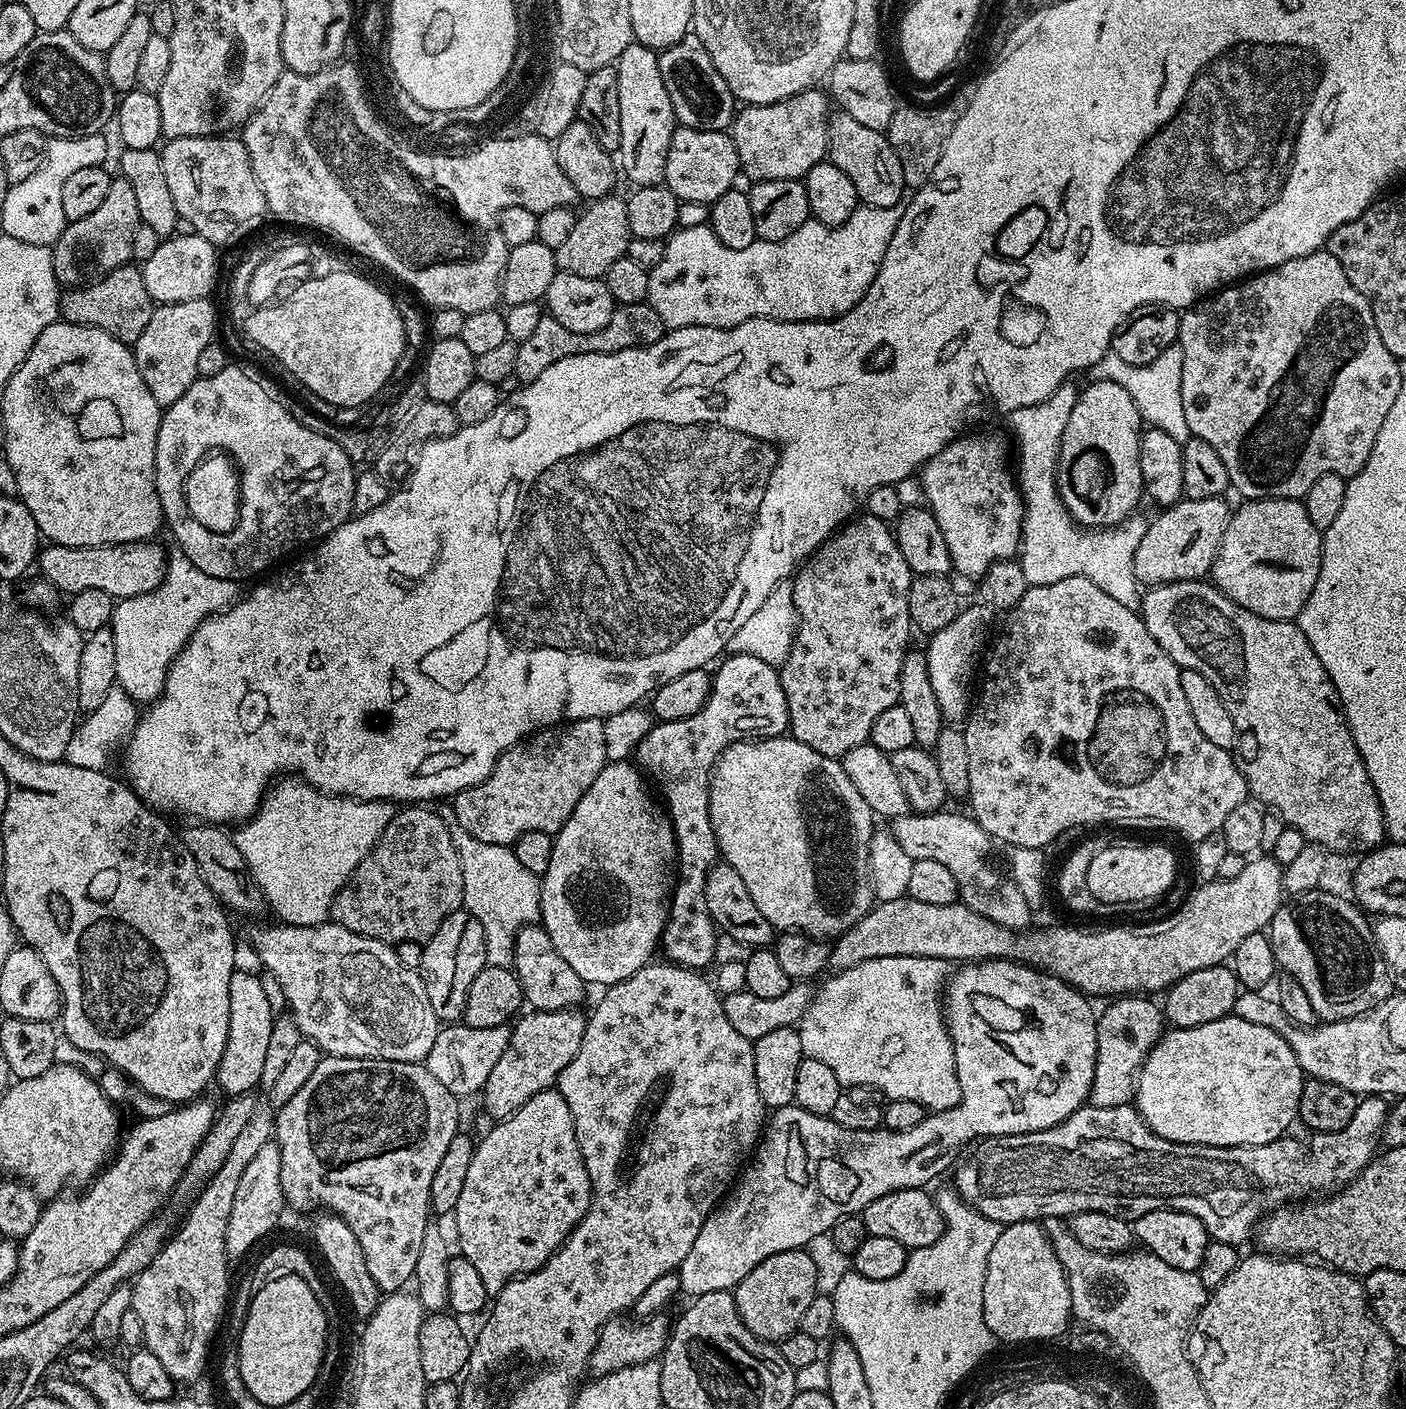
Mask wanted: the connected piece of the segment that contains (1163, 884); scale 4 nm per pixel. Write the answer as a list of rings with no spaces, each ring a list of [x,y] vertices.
[[[1128,844],[1125,848],[1105,846],[1091,857],[1092,865],[1086,873],[1086,886],[1101,905],[1140,904],[1143,900],[1156,900],[1176,880],[1176,856],[1164,844]]]

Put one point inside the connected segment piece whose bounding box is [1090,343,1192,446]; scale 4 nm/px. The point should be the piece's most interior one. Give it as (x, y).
(1156, 388)

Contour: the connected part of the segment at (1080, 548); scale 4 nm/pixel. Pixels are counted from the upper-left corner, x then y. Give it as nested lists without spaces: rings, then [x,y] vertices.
[[[1066,382],[1058,386],[1046,402],[1019,408],[1010,414],[1012,432],[1020,447],[1018,483],[1026,509],[1018,562],[1029,586],[1081,576],[1090,578],[1094,586],[1106,590],[1106,594],[1122,602],[1122,606],[1139,609],[1142,588],[1134,574],[1134,550],[1138,550],[1138,542],[1142,542],[1142,534],[1146,534],[1148,520],[1140,514],[1133,514],[1115,527],[1081,527],[1068,515],[1060,491],[1056,488],[1056,463],[1062,434],[1070,422],[1077,395],[1078,388],[1072,382]]]

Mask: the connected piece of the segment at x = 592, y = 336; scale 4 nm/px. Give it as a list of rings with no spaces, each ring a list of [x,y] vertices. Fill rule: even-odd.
[[[647,302],[642,304],[617,304],[612,312],[610,322],[602,326],[602,330],[594,330],[590,334],[578,334],[574,330],[566,330],[562,322],[547,314],[538,322],[534,334],[526,338],[526,342],[516,345],[518,362],[514,373],[515,379],[521,385],[530,383],[542,370],[554,366],[554,362],[562,362],[562,358],[570,358],[574,354],[590,354],[591,352],[617,352],[631,348],[645,348],[647,344],[658,342],[664,337],[666,329],[662,318],[658,318],[658,310]]]

